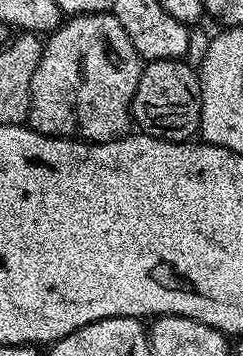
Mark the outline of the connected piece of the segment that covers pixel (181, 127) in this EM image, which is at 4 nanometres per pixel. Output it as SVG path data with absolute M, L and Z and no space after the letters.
M184 59L150 60L142 67L139 86L133 95L131 120L146 136L160 140L189 142L201 126L201 81L196 67Z

